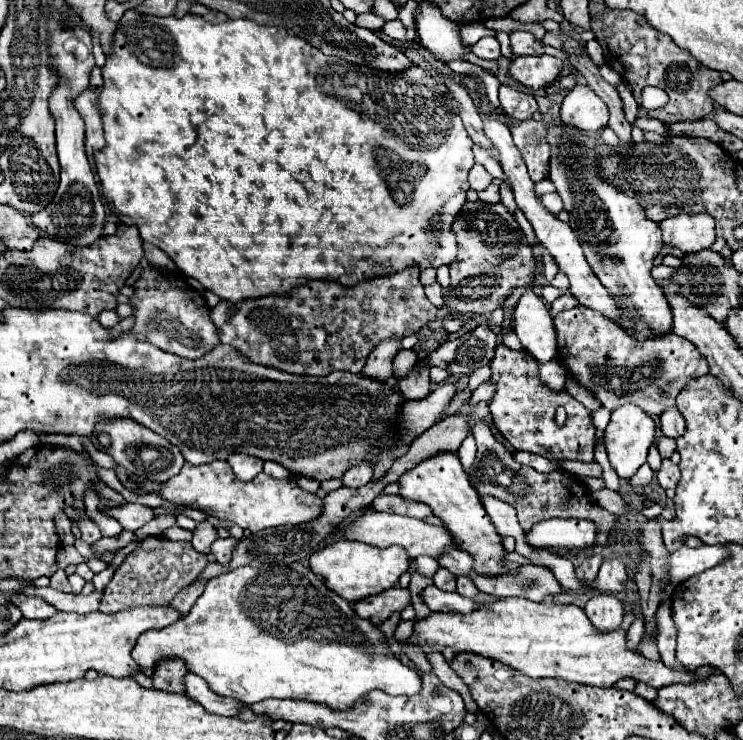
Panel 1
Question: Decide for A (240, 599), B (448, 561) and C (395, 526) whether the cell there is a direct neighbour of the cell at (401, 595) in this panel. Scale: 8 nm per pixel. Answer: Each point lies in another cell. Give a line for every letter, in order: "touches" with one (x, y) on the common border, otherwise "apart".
A: touches (361, 616)
B: apart
C: apart

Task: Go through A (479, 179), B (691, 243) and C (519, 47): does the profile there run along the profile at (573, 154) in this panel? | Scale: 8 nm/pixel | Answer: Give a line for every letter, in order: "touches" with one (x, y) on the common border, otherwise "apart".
A: apart
B: touches (661, 233)
C: apart

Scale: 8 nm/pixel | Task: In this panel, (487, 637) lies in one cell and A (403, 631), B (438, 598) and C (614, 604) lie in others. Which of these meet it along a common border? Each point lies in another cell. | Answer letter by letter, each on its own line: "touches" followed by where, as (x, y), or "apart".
A: touches (413, 630)
B: touches (458, 611)
C: touches (595, 626)

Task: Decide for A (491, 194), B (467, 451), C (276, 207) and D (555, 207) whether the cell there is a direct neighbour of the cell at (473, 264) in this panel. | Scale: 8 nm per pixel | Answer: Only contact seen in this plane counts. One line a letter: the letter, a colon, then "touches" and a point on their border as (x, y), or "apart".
A: touches (488, 202)
B: apart
C: touches (454, 234)
D: apart

